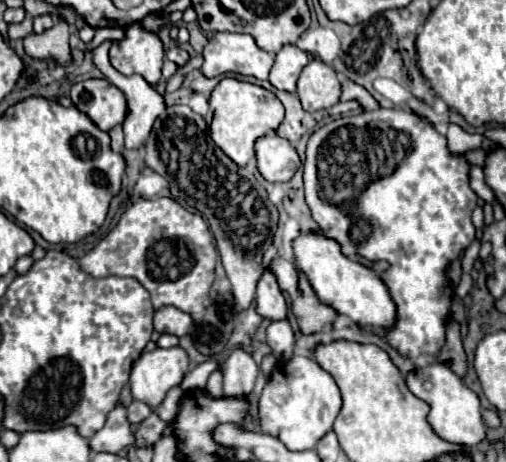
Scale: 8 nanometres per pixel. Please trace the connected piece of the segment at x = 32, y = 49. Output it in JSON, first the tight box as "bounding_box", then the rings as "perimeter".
{"bounding_box":[25,19,71,65],"perimeter":[[[55,19],[55,25],[41,35],[27,35],[25,37],[25,53],[33,59],[55,61],[57,65],[71,65],[71,49],[69,49],[69,25],[63,19]]]}

